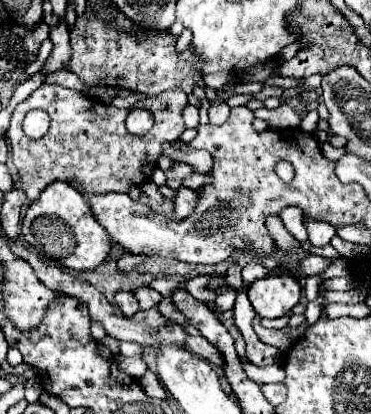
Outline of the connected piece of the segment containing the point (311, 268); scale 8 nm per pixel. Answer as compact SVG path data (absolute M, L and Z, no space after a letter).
M318 255L306 257L306 259L302 261L302 275L304 275L304 277L308 277L308 275L320 275L330 263L332 263L332 259L318 257Z

